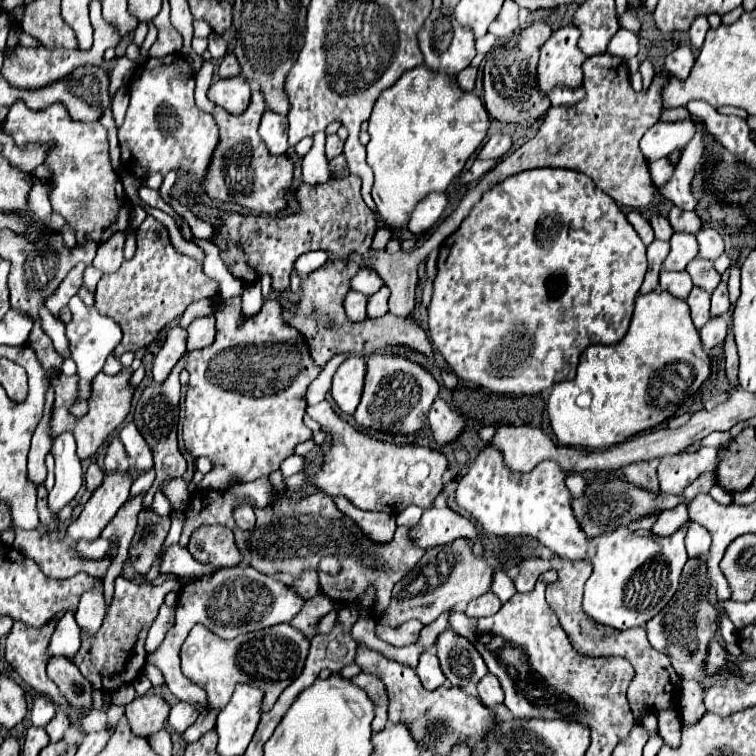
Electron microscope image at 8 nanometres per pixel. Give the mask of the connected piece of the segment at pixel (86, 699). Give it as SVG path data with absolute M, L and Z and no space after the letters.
M53 657L47 665L47 675L59 687L61 695L69 701L71 707L83 709L83 717L93 707L93 685L87 681L81 671L67 657Z

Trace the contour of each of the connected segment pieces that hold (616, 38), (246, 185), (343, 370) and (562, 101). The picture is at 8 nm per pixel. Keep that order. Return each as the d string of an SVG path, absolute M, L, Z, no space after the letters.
M619 29L611 37L609 47L607 47L607 53L615 55L615 57L621 57L621 59L631 59L631 57L637 55L637 51L639 51L637 37L631 31L625 31L625 29Z
M205 61L203 69L195 77L197 79L195 101L203 111L209 111L219 125L219 145L213 153L211 169L207 171L207 181L203 183L203 189L215 201L235 203L257 213L269 213L269 215L279 213L287 207L287 195L291 193L293 163L287 155L271 155L257 133L261 115L265 113L263 93L259 89L253 89L249 107L235 117L227 113L223 107L217 107L207 99L207 89L211 85L213 68L209 61Z
M351 355L339 365L333 377L331 397L345 415L355 413L359 399L361 399L361 391L363 391L363 379L365 379L365 359L363 357Z
M557 85L547 93L547 97L551 99L551 105L573 105L579 101L579 97L583 97L583 89L581 87L569 89L569 87Z

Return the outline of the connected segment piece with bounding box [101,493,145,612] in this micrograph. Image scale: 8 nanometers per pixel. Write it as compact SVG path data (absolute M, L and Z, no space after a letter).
M141 493L141 495L137 495L137 497L133 497L131 501L129 501L129 505L125 505L125 507L121 507L119 511L115 515L115 519L101 531L101 537L111 537L111 535L115 535L119 540L119 549L117 549L117 555L113 557L113 561L111 561L111 565L109 565L109 569L107 569L107 573L103 579L104 581L104 598L106 604L106 612L107 607L109 607L109 603L113 597L114 591L114 581L119 575L121 575L121 569L123 569L123 563L127 561L128 557L128 548L129 545L135 535L136 527L137 527L137 517L139 512L143 509L143 495L145 493Z

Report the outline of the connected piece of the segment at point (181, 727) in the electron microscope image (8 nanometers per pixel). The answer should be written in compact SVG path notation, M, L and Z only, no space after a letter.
M177 703L171 707L171 715L169 715L169 725L177 731L177 733L183 733L187 727L191 727L199 717L199 711L195 711L193 705L189 703Z

